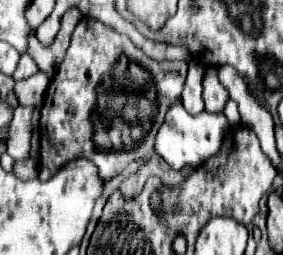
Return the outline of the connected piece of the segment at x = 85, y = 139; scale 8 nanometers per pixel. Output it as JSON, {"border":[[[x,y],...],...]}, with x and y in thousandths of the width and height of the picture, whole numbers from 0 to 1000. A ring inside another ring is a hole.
{"border":[[[293,67],[279,98],[258,122],[251,176],[237,192],[230,239],[208,263],[208,286],[187,302],[159,396],[145,412],[145,631],[138,631],[138,702],[173,702],[223,631],[251,631],[272,616],[300,616],[343,647],[343,671],[357,686],[357,710],[385,710],[406,686],[420,686],[449,647],[413,647],[435,624],[449,639],[491,624],[498,584],[541,584],[541,553],[555,529],[555,506],[576,482],[576,459],[590,427],[640,388],[640,357],[654,333],[661,294],[661,247],[654,239],[541,239],[512,224],[498,192],[484,192],[449,137],[413,129],[385,98],[343,82],[336,67]],[[371,388],[435,388],[420,451],[371,451]]]}

